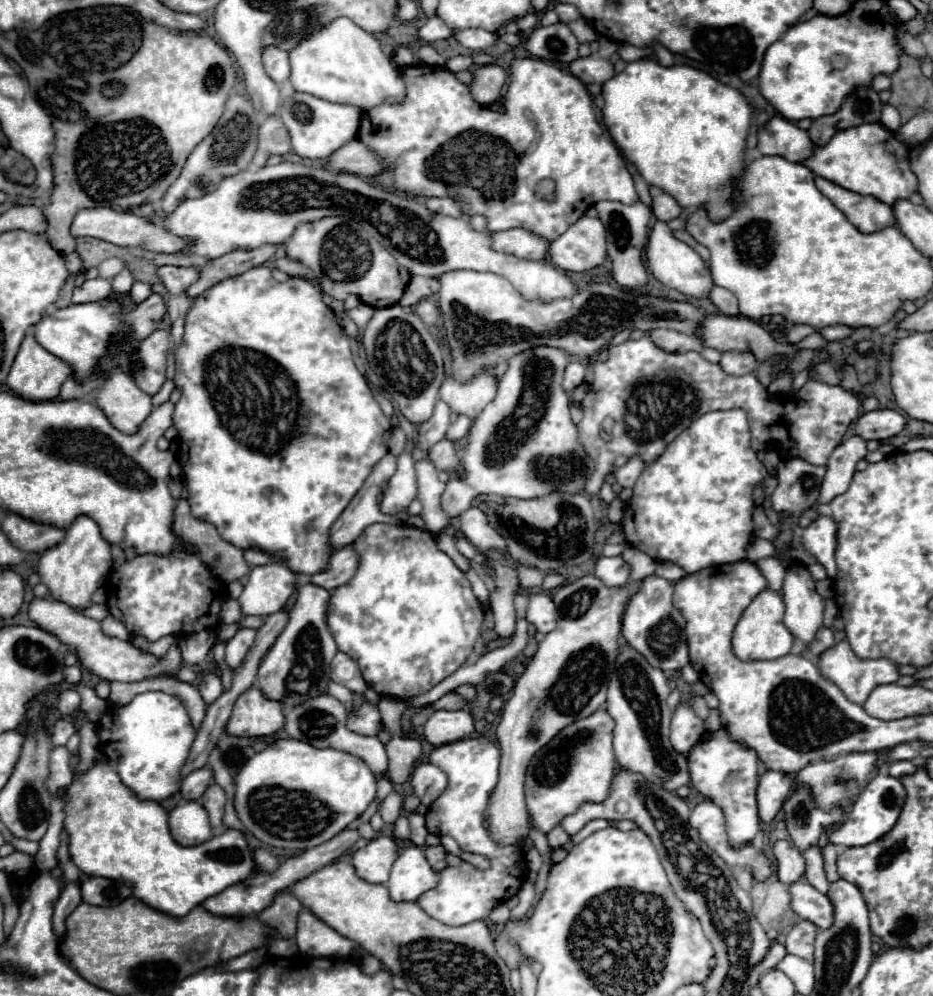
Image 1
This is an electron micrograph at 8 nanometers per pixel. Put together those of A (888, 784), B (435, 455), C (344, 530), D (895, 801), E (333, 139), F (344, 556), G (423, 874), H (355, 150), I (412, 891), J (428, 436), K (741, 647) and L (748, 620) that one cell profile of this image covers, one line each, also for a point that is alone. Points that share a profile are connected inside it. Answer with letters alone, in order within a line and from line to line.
A D
B
C
E
F
G I
H
J
K L

